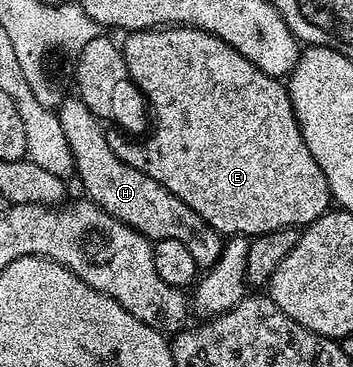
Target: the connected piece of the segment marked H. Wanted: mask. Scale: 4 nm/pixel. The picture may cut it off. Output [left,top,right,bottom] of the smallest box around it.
[58,97,225,268]

